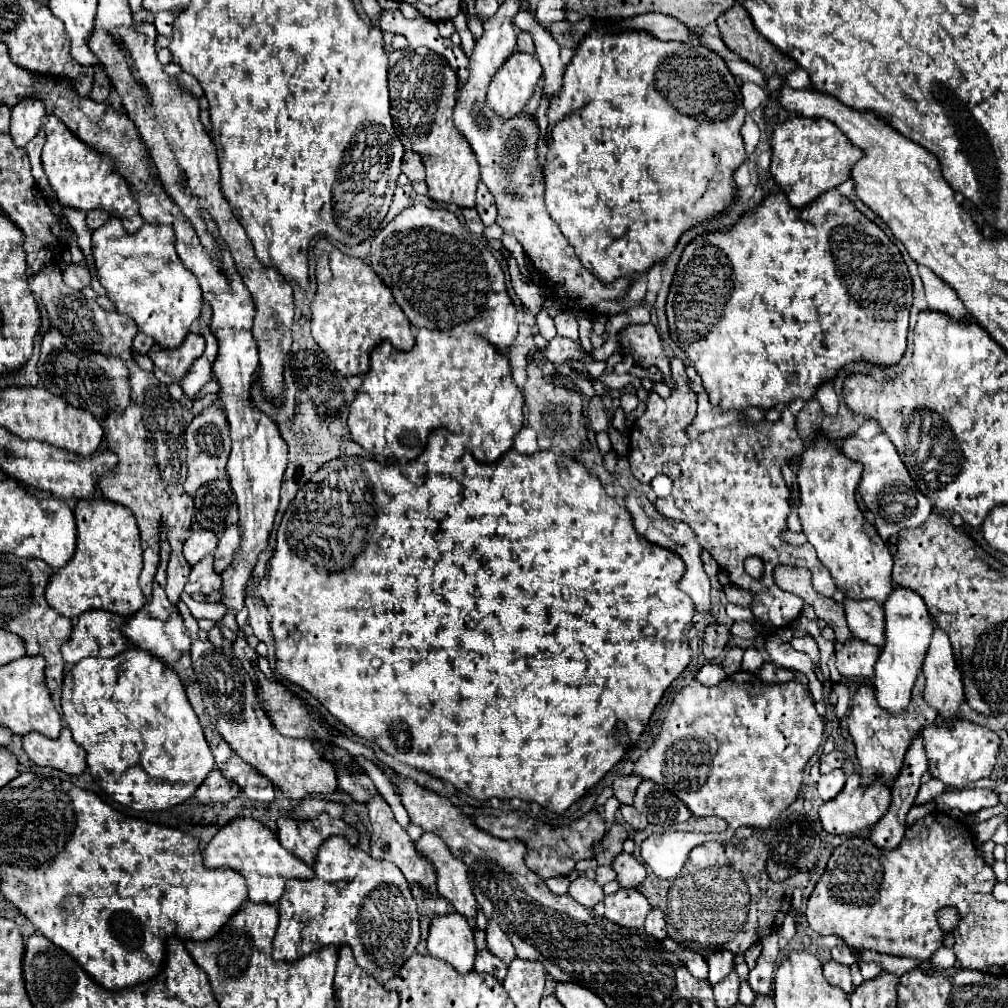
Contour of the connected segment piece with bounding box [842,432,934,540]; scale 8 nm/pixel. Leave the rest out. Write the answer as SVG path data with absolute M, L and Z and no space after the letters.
M884 432L876 434L868 442L860 440L858 436L848 436L842 440L842 452L848 458L864 464L858 492L862 494L870 512L876 514L876 530L882 536L882 540L888 540L892 534L896 534L904 528L914 528L914 526L920 526L926 522L934 504L930 502L928 496L922 496L922 492L918 492L918 486L914 484L912 476L908 474L906 466L902 464L894 444L890 444L890 440L886 440Z

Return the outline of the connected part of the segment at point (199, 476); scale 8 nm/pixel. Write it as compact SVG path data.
M218 402L204 408L190 426L186 428L186 450L188 450L188 478L184 482L184 490L188 494L194 494L202 484L224 478L226 476L226 462L230 456L230 432L228 432L228 420L224 416L224 410Z

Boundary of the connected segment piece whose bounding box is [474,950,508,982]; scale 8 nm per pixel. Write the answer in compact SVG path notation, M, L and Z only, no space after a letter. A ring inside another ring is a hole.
M480 950L478 952L478 956L476 956L476 960L474 960L474 968L478 970L478 972L486 972L486 974L492 974L492 976L496 976L500 982L504 980L504 976L506 976L506 964L502 962L502 960L498 960L492 952L488 952L488 950Z

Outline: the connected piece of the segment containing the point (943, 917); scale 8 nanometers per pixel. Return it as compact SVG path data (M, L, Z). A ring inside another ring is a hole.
M940 908L938 910L938 924L944 932L952 932L958 926L958 910L956 908Z

